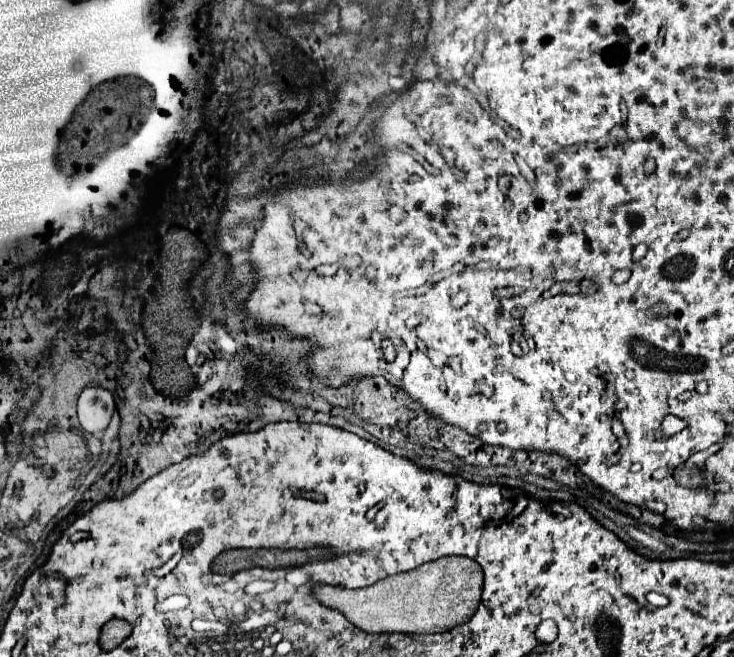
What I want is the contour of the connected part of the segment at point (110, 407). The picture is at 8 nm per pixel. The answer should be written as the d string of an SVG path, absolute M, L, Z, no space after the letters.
M81 393L77 403L77 413L81 427L93 435L101 435L115 411L115 401L111 393Z

